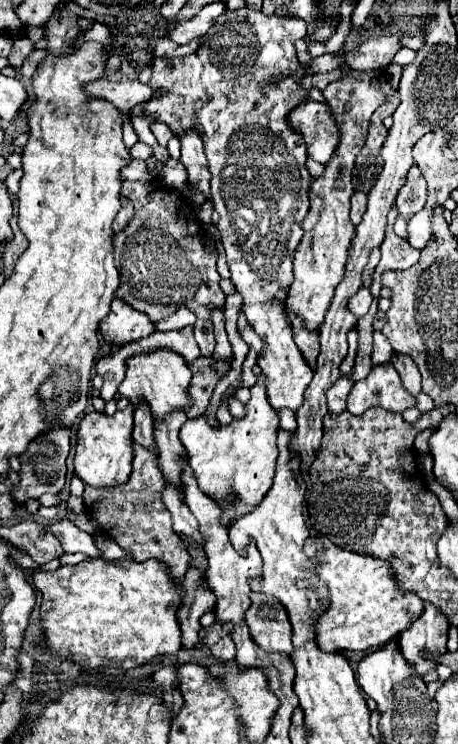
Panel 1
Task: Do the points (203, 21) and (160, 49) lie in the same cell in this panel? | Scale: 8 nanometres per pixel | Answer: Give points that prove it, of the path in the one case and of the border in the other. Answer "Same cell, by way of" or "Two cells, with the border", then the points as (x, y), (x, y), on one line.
Two cells, with the border (168, 36), (169, 39), (172, 39), (175, 43), (179, 43), (179, 45), (184, 45), (198, 40)

